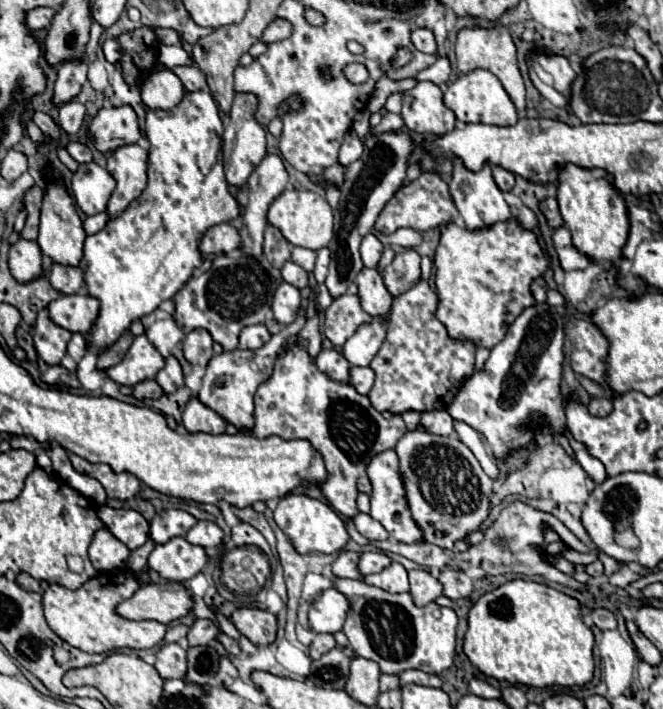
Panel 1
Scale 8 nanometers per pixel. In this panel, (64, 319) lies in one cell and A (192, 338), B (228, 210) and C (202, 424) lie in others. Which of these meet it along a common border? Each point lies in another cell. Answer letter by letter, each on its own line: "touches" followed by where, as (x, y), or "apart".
A: apart
B: touches (98, 310)
C: apart

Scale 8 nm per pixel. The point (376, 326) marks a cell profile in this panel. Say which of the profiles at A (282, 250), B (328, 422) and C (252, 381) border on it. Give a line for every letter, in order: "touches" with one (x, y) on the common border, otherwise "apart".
A: apart
B: apart
C: apart

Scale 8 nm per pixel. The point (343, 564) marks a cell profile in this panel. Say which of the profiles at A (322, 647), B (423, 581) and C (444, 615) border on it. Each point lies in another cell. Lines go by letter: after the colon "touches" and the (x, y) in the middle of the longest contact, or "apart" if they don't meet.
A: apart
B: apart
C: touches (346, 578)

